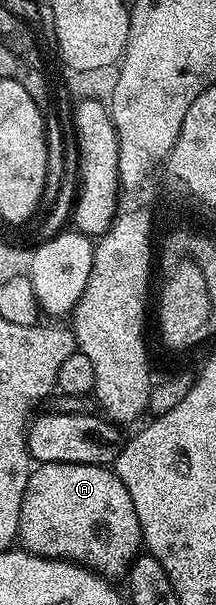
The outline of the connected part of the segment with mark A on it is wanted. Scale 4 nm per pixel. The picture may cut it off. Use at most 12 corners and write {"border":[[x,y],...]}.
{"border":[[109,467],[31,471],[18,538],[109,580],[142,550]]}

